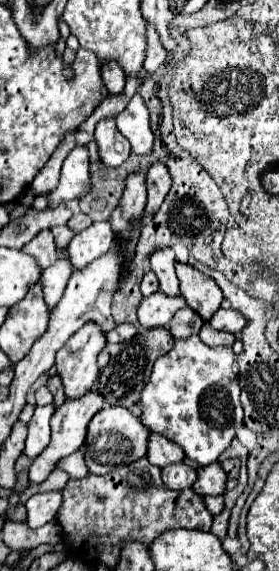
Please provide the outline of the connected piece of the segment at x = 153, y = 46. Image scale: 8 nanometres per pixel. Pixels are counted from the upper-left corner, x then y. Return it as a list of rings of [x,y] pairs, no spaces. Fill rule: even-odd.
[[[146,25],[146,29],[148,29],[148,55],[144,61],[144,69],[148,75],[154,75],[156,69],[166,61],[166,49],[160,45],[160,39],[154,27]]]

